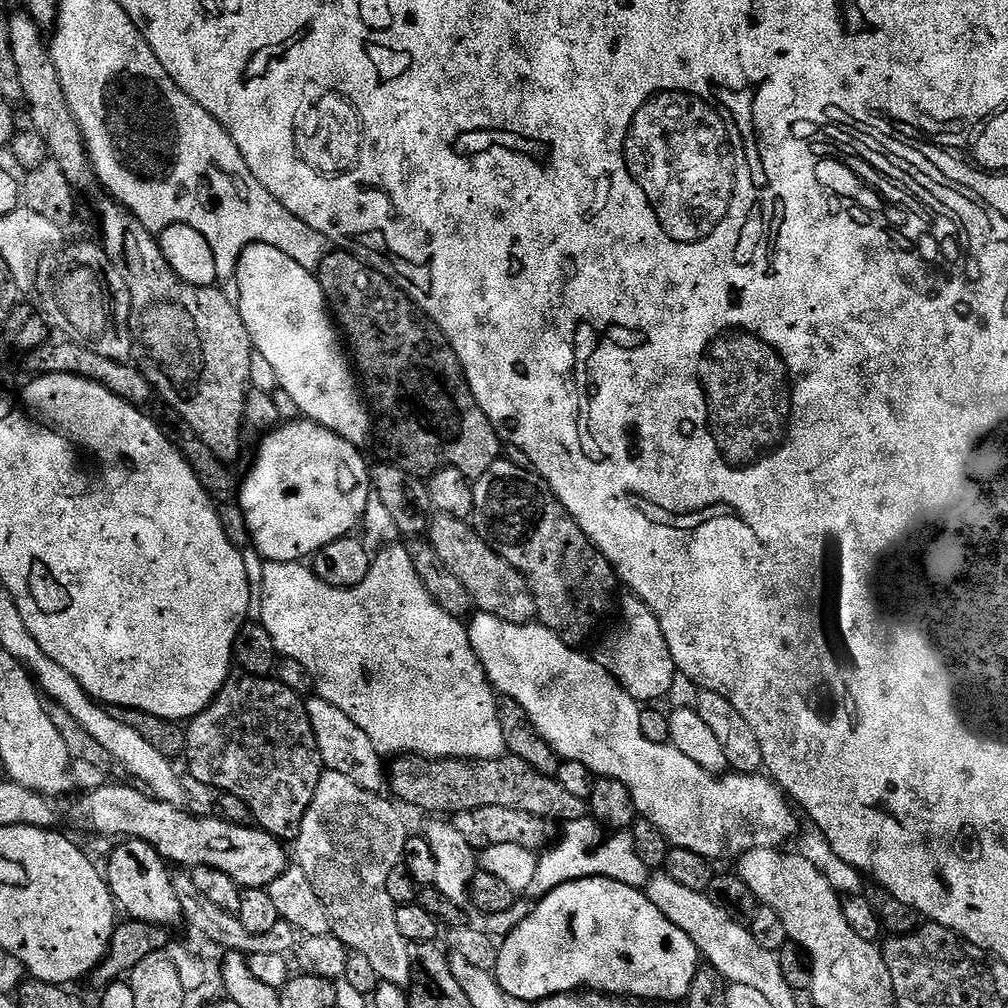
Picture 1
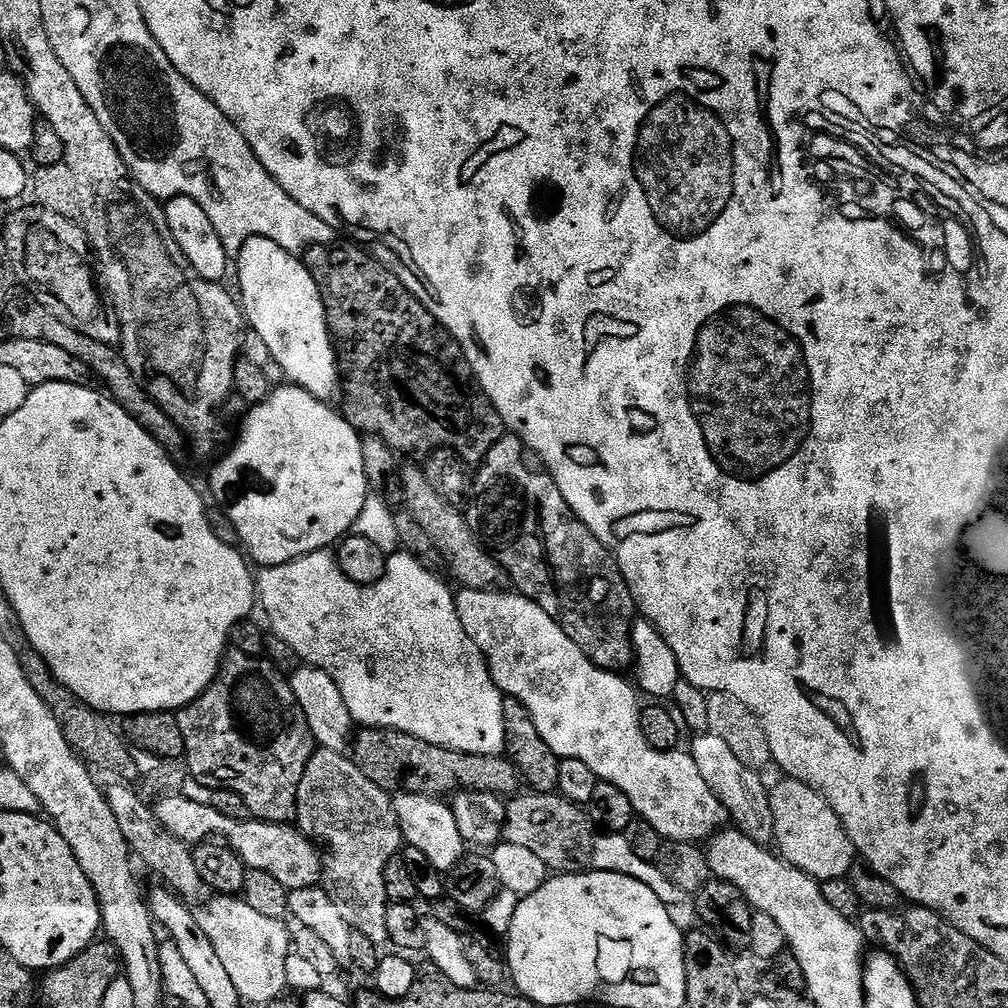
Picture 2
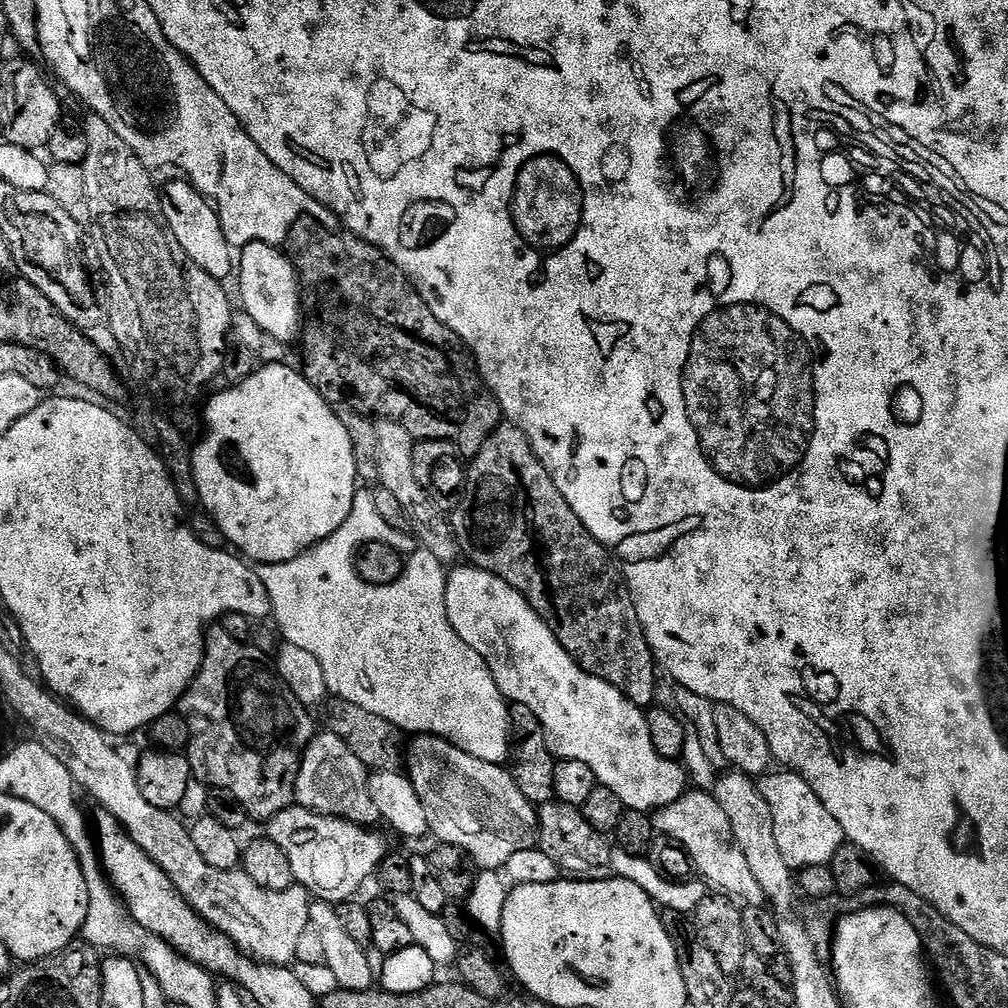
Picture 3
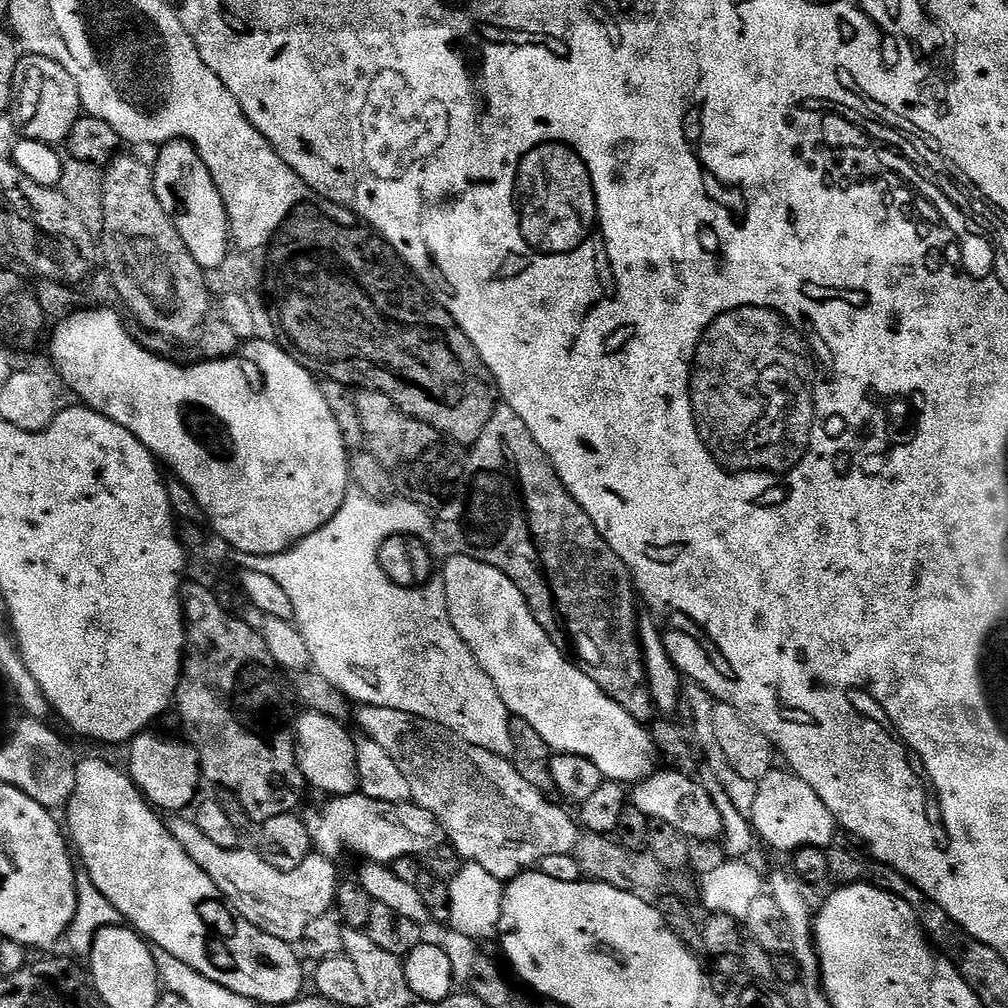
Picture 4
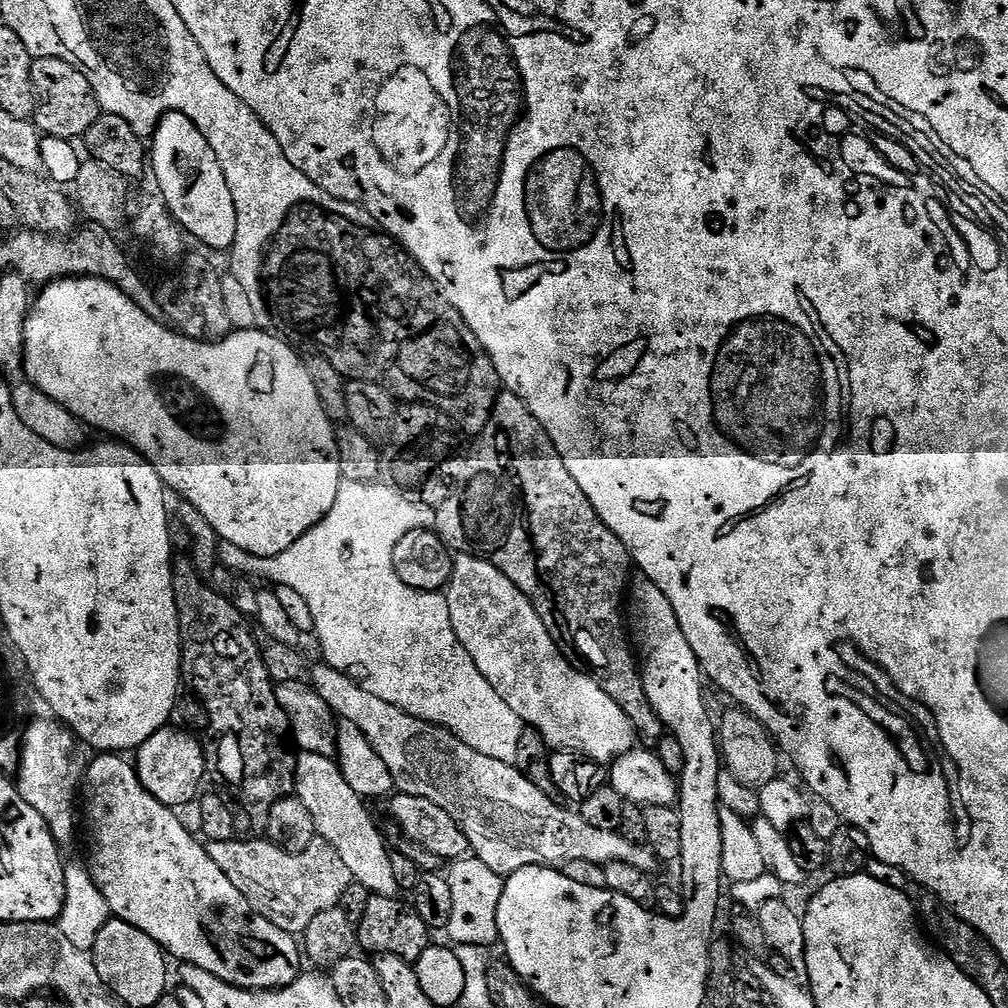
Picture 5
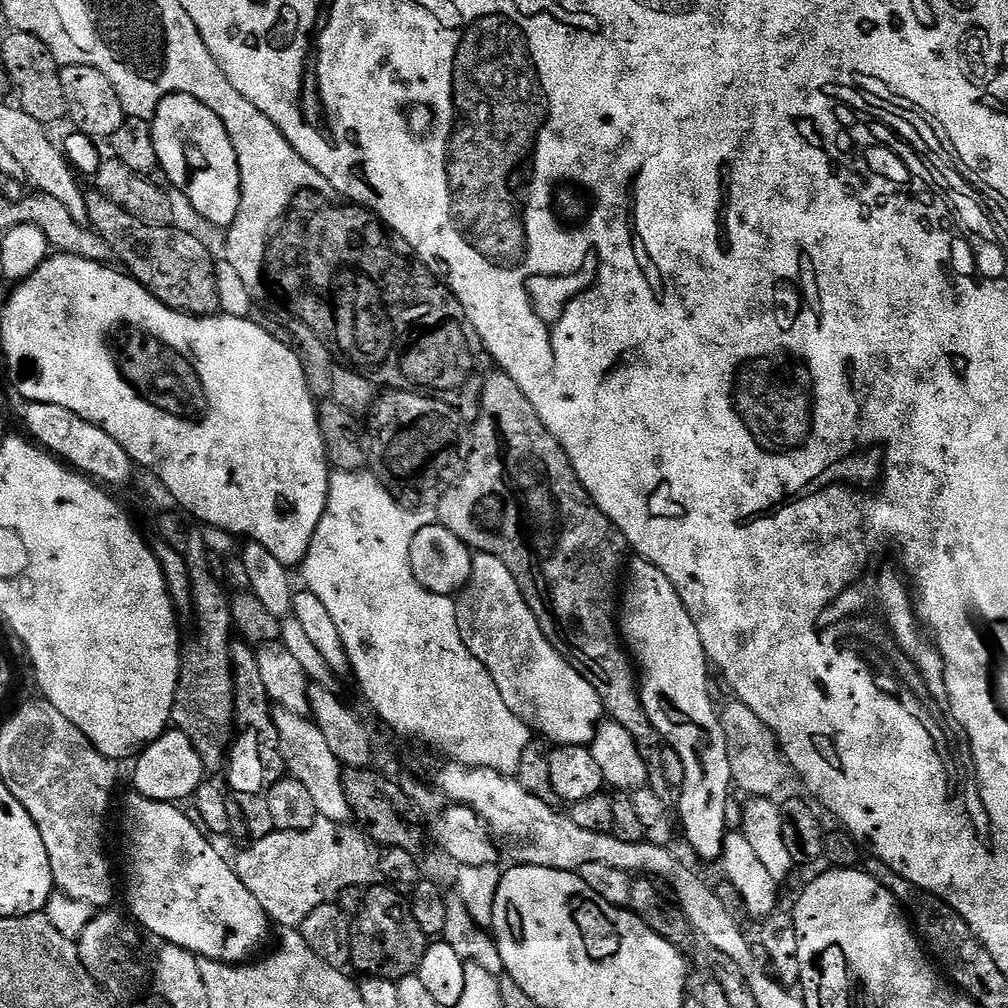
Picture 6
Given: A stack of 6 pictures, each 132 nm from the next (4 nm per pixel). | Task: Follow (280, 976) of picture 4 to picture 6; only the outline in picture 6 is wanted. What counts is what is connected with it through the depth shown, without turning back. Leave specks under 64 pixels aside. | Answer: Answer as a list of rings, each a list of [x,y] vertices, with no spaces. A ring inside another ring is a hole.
[[[132,794],[125,802],[124,884],[128,887],[127,911],[145,933],[153,932],[157,941],[182,946],[197,958],[223,964],[249,963],[268,940],[269,918],[262,906],[258,906],[258,898],[246,890],[235,867],[220,857],[219,850],[211,844],[213,841],[203,827],[180,808],[183,807],[172,802],[148,800],[139,794]]]

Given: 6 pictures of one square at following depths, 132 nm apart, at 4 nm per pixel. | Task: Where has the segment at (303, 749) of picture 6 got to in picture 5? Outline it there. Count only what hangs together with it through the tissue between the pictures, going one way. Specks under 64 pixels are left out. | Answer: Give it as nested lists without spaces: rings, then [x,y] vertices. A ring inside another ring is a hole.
[[[300,752],[296,761],[294,795],[306,810],[310,810],[317,837],[334,846],[338,858],[346,862],[346,870],[350,870],[355,883],[373,896],[396,896],[401,891],[394,878],[394,869],[390,867],[390,848],[384,845],[384,836],[364,805],[367,804],[365,797],[350,790],[350,782],[346,782],[339,763],[333,757]]]

